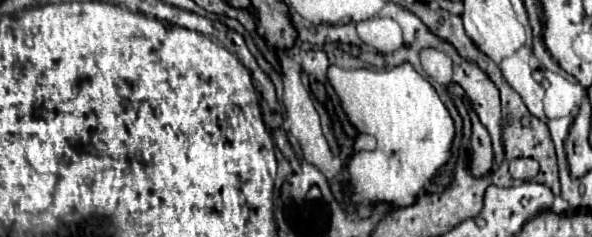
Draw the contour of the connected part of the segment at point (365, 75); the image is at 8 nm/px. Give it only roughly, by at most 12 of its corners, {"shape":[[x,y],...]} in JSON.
{"shape":[[408,62],[328,68],[374,152],[352,202],[408,206],[450,158],[454,122]]}

